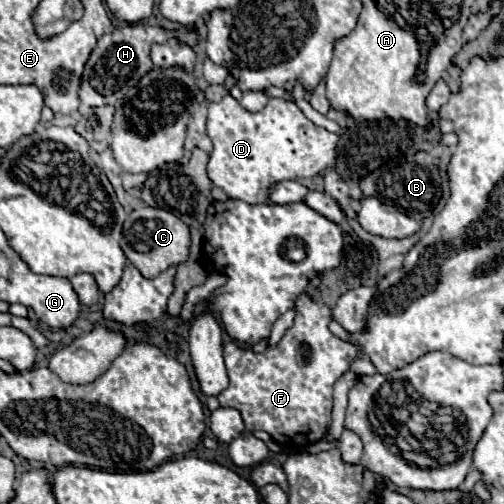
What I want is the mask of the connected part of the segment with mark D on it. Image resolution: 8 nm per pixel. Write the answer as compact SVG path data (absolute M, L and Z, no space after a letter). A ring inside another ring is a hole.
M228 94L220 102L208 104L206 134L212 140L208 178L212 180L214 186L222 188L228 194L228 198L238 198L248 204L266 202L268 188L274 182L308 178L308 176L316 176L318 172L326 170L336 158L336 144L338 144L338 134L312 124L294 102L284 100L284 98L270 98L264 110L248 112L246 108L240 106L238 100L234 100Z

